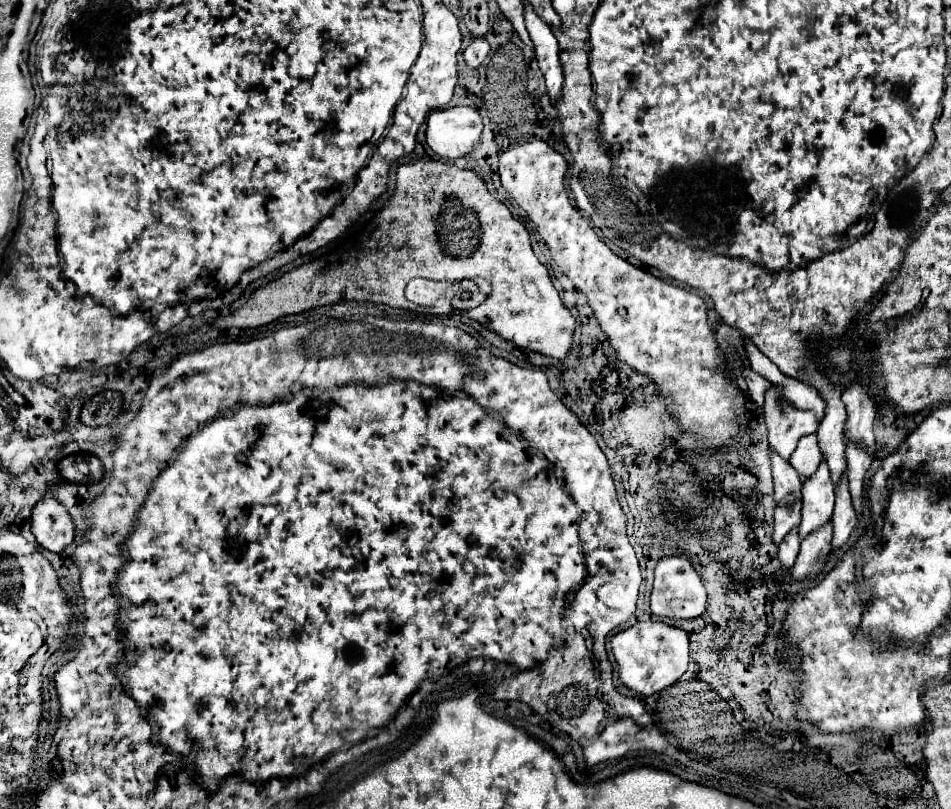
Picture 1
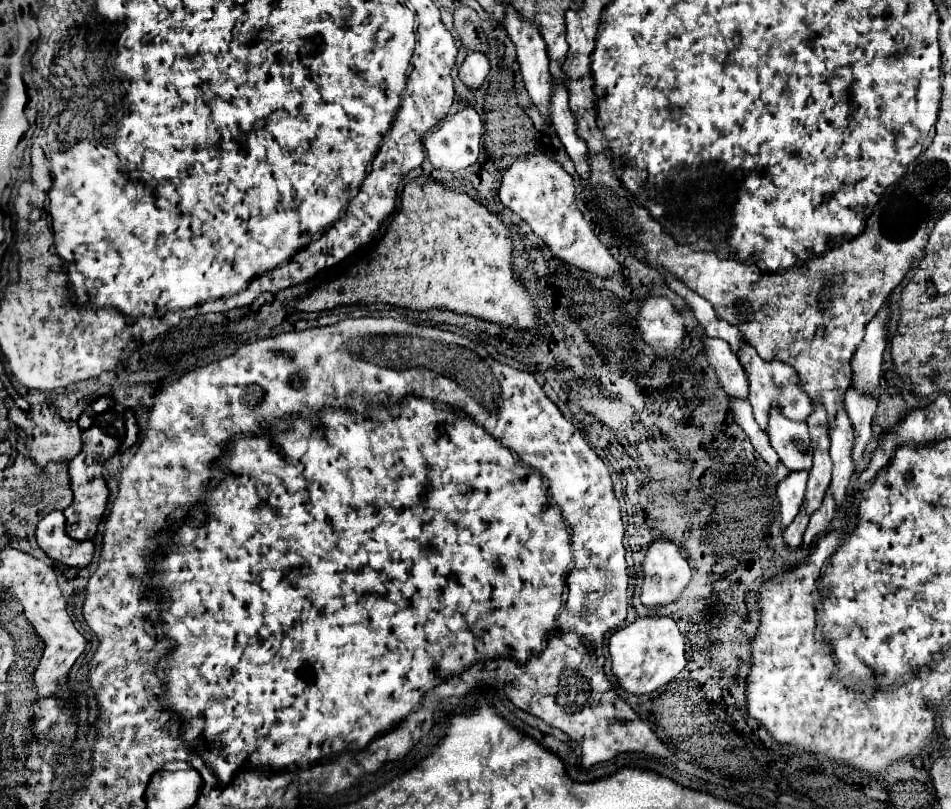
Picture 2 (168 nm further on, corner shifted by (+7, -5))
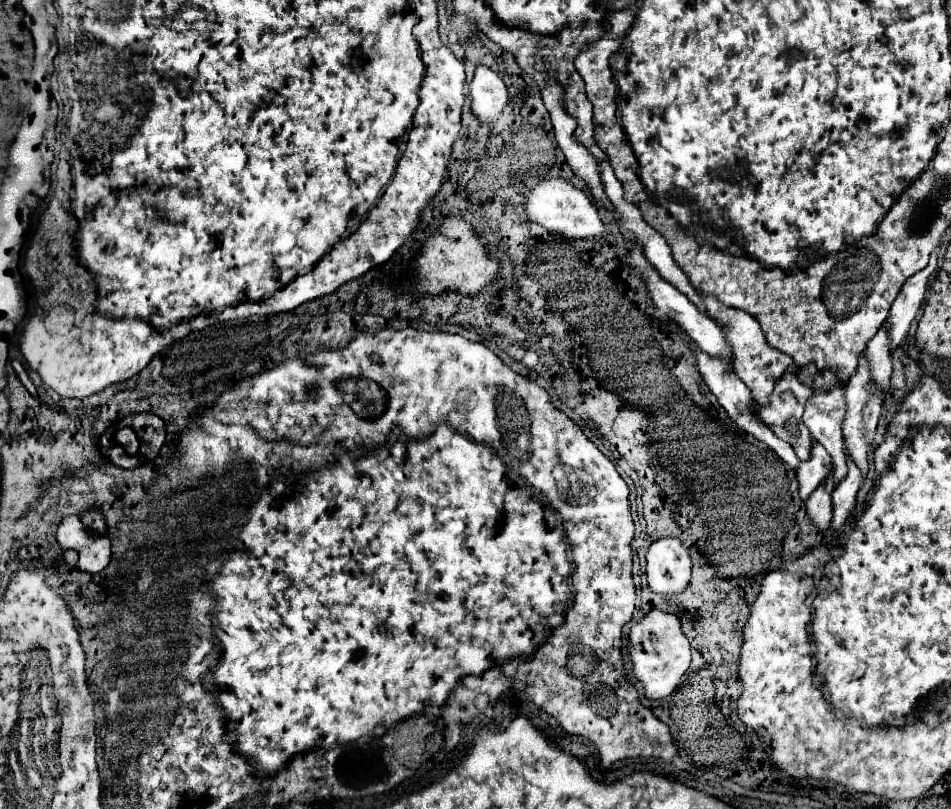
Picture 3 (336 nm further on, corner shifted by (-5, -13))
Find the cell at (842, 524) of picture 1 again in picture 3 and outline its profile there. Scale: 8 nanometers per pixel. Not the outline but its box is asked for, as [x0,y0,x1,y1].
[842,356,884,478]

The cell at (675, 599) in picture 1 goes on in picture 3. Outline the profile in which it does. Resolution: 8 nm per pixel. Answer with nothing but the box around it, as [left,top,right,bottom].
[646,538,692,594]

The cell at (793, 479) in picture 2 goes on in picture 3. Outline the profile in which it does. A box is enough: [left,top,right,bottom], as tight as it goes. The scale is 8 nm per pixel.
[796,442,832,502]

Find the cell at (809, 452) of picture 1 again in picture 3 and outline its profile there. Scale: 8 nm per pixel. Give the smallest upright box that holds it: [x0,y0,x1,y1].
[758,370,812,460]

